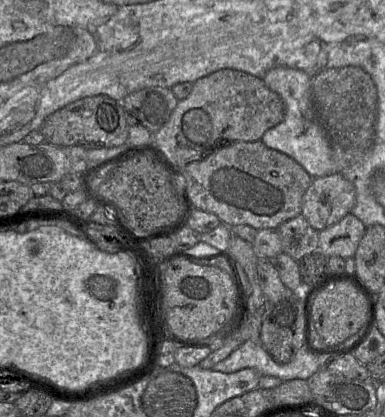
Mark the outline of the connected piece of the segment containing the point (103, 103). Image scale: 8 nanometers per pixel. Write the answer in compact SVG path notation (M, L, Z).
M95 95L78 99L48 115L42 122L39 131L45 141L56 146L82 146L87 149L112 148L128 142L129 113L123 108L122 101L107 95Z

